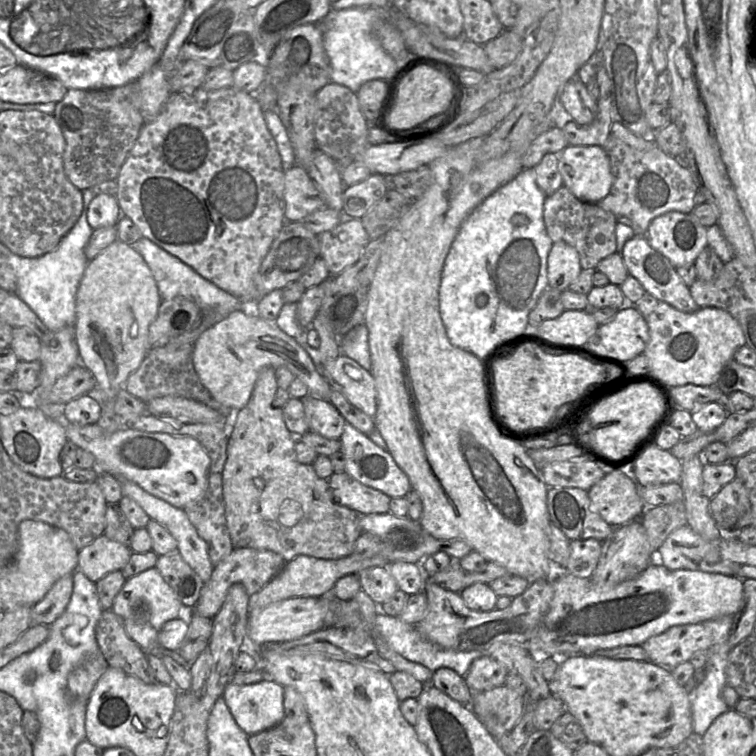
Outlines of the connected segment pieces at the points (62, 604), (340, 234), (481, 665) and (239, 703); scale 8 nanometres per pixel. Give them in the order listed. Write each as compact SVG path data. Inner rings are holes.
M68 574L60 578L37 604L32 606L31 622L32 626L49 626L57 620L71 599L73 591L73 575Z
M346 218L331 230L317 234L320 245L320 257L324 259L330 275L338 275L360 258L370 238L363 227L361 219Z
M485 653L473 661L465 681L474 693L479 693L504 685L507 675L507 669Z
M273 679L247 685L231 681L223 698L236 723L248 736L275 727L285 717L284 688Z

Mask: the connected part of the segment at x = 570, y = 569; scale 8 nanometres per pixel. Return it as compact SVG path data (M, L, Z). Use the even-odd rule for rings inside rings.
M594 538L570 541L570 554L564 571L580 578L590 578L600 554L602 542Z

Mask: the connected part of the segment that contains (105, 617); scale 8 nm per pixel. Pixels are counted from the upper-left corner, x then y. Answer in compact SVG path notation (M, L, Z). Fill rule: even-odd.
M110 609L103 610L96 626L96 639L109 667L123 670L145 683L156 683L147 654L127 634L121 619Z

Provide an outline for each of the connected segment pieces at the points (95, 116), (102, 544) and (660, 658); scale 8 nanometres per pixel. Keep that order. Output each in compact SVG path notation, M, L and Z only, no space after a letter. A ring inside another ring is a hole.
M136 82L112 89L68 89L53 116L65 139L64 172L80 191L116 180L142 126L140 90Z
M104 534L78 552L78 569L94 583L111 572L121 571L133 553L129 546Z
M695 623L672 626L641 646L648 661L672 669L688 661L695 652L706 651L711 642L711 632L702 623Z

